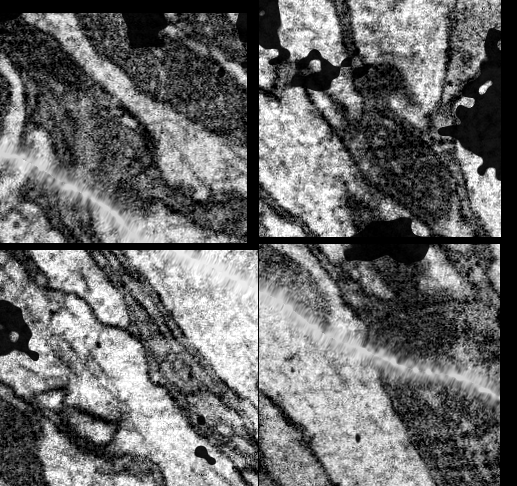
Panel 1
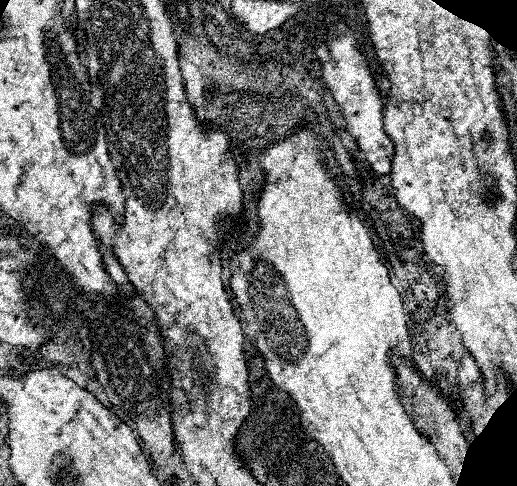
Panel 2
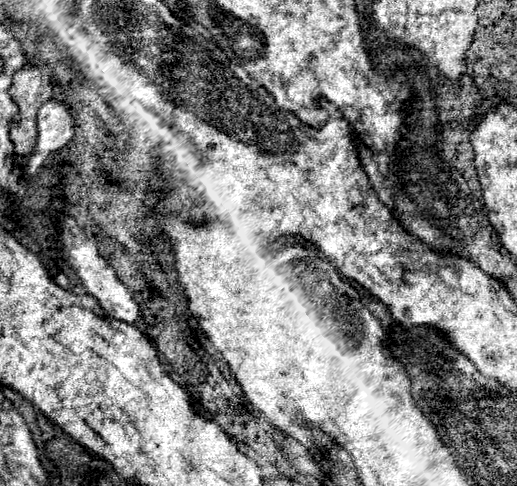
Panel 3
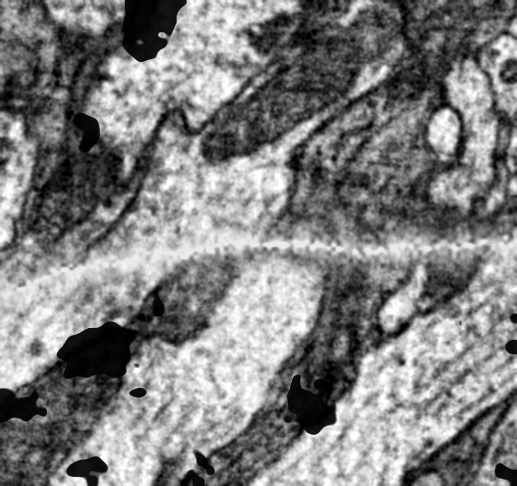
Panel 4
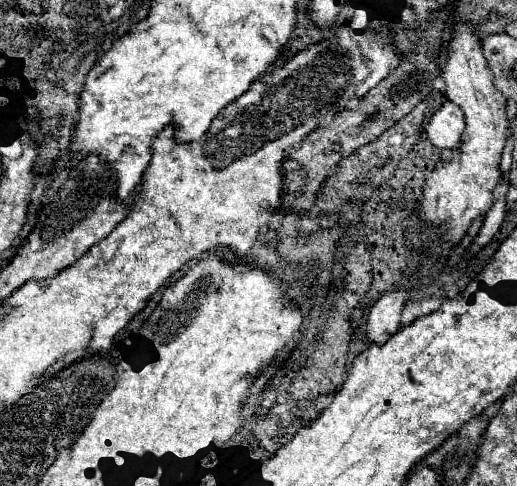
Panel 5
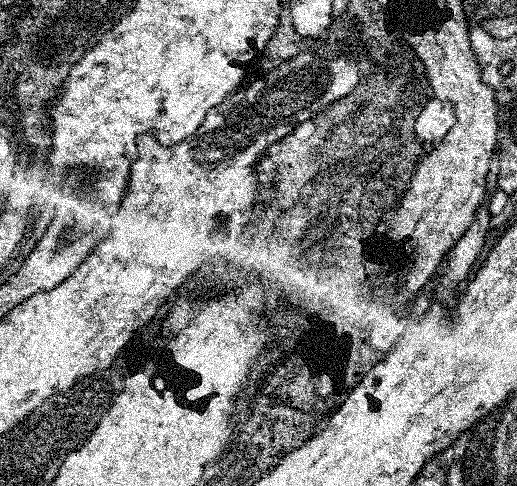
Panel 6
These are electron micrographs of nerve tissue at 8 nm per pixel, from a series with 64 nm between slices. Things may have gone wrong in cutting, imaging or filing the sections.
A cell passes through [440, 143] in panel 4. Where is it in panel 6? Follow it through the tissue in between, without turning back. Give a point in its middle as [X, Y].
[437, 118]

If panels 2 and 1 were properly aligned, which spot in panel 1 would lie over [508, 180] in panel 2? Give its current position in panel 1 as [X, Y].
[80, 439]

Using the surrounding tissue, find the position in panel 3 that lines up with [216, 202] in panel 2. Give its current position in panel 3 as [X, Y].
[244, 194]

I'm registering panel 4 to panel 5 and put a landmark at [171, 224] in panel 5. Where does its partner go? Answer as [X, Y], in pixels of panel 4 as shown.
[164, 227]

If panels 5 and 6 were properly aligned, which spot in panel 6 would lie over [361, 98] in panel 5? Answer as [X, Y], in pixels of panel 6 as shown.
[352, 95]

